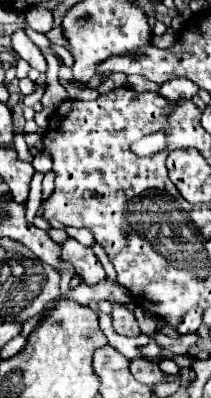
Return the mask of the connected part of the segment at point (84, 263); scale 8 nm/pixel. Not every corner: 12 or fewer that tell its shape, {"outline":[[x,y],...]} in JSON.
{"outline":[[73,238],[63,242],[63,258],[85,284],[105,280],[91,248]]}

